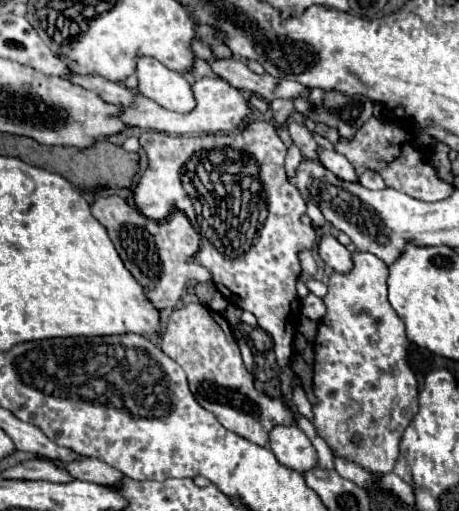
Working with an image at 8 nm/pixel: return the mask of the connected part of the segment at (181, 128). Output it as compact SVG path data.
M201 77L193 83L193 95L195 95L195 109L191 113L175 113L167 111L165 107L159 107L155 101L147 99L139 91L135 91L135 103L133 107L121 107L121 119L125 125L135 125L141 129L151 131L163 131L169 135L197 135L197 133L227 133L233 127L239 127L251 113L249 103L241 95L239 89L231 87L227 81L217 77Z

